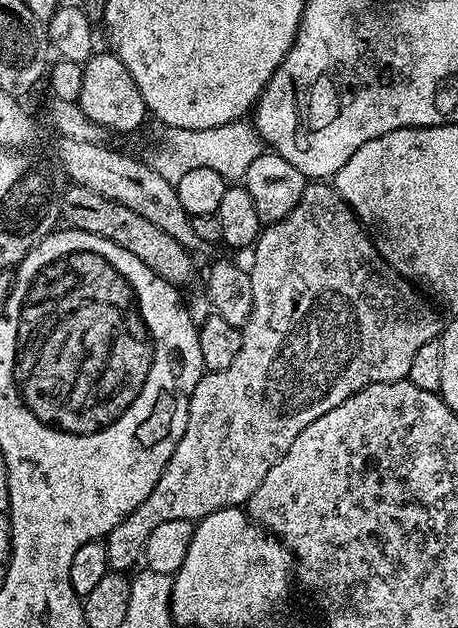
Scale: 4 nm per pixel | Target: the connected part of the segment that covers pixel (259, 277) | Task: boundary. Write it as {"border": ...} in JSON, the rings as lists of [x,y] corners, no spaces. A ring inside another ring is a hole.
{"border":[[[308,184],[297,207],[293,207],[293,211],[289,211],[289,215],[285,215],[285,219],[275,221],[260,232],[253,246],[254,253],[255,258],[252,259],[251,265],[249,264],[251,282],[253,283],[253,307],[249,319],[241,327],[243,331],[241,351],[237,351],[237,359],[233,359],[233,363],[229,363],[227,369],[216,373],[204,372],[202,379],[197,383],[189,403],[187,426],[169,459],[169,463],[163,468],[161,479],[157,479],[153,491],[149,491],[149,499],[145,499],[145,503],[141,503],[141,507],[137,507],[129,516],[121,519],[121,523],[117,523],[117,527],[113,527],[113,531],[109,531],[106,535],[108,570],[134,570],[136,568],[134,565],[138,561],[140,564],[144,560],[143,548],[147,545],[149,535],[153,535],[153,530],[161,527],[161,523],[169,523],[169,519],[185,519],[192,523],[198,523],[201,518],[207,517],[213,511],[246,506],[253,491],[257,491],[257,487],[261,487],[261,479],[265,479],[265,475],[269,475],[269,467],[273,467],[273,463],[277,463],[277,459],[281,459],[281,455],[285,455],[285,451],[289,451],[289,443],[293,443],[293,439],[297,439],[297,435],[301,435],[301,431],[305,431],[305,427],[309,427],[309,423],[313,423],[313,419],[321,419],[326,413],[333,411],[333,407],[345,403],[345,399],[349,399],[354,393],[373,383],[406,379],[409,375],[409,366],[417,356],[418,349],[424,343],[434,341],[440,336],[441,324],[439,325],[439,317],[435,314],[436,306],[406,277],[398,275],[367,277],[367,257],[374,258],[376,256],[375,245],[367,230],[363,228],[363,224],[355,218],[353,210],[339,198],[339,193],[330,184]]]}

